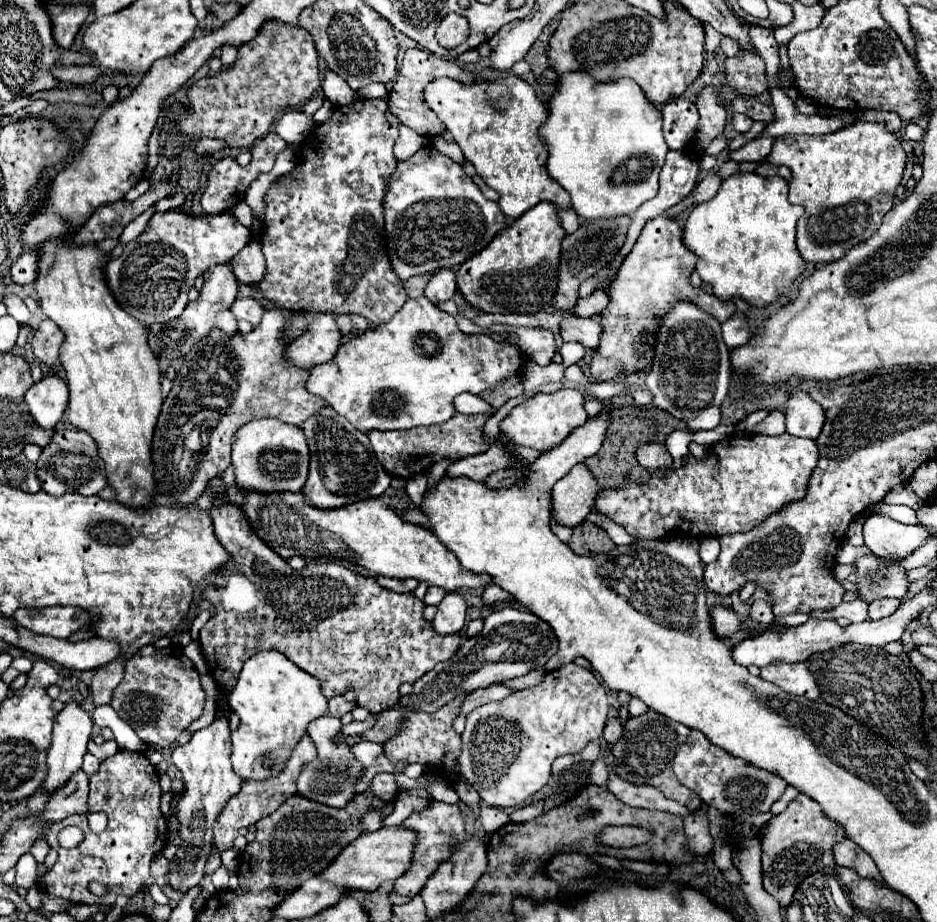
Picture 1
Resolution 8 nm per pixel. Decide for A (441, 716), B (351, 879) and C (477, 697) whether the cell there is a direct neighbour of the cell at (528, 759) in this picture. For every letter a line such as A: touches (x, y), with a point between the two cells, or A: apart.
A: touches (458, 757)
B: apart
C: touches (490, 702)

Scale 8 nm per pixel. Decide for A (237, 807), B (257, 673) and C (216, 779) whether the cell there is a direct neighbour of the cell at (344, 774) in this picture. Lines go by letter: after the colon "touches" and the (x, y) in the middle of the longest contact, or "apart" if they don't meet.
A: touches (307, 762)
B: touches (313, 720)
C: apart

